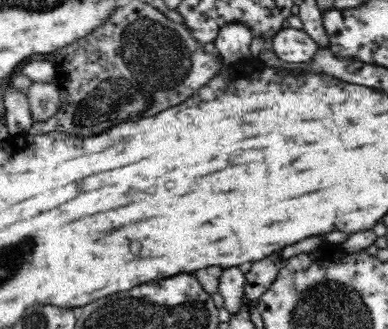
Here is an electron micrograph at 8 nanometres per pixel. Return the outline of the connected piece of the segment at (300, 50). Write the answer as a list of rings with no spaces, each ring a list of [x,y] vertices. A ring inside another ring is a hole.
[[[282,28],[272,35],[267,46],[286,63],[306,63],[318,50],[316,42],[303,29]]]

